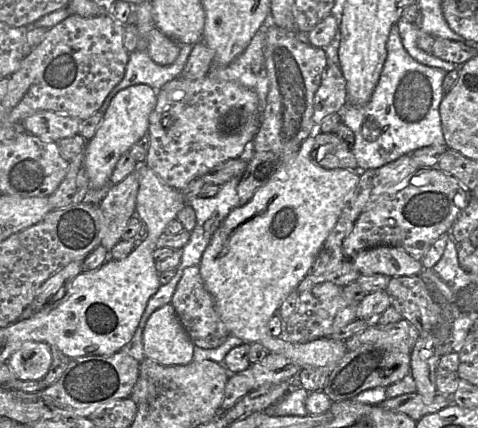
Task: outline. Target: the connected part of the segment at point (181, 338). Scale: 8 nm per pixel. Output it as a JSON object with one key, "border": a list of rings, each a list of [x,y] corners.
{"border":[[[171,303],[155,310],[143,330],[146,358],[162,365],[186,365],[194,360],[194,343]]]}

